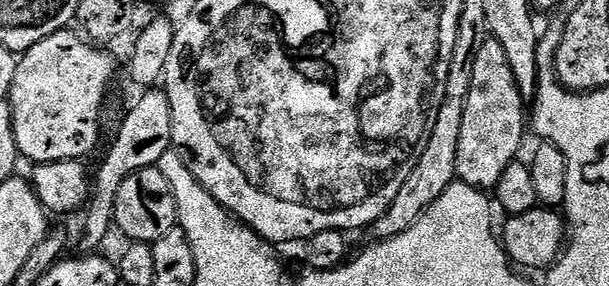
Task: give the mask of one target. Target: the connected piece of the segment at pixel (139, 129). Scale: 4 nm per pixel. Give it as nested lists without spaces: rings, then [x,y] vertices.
[[[152,87],[145,93],[127,113],[100,170],[94,173],[94,188],[90,193],[90,204],[87,206],[88,218],[84,221],[84,238],[80,241],[79,252],[92,255],[99,250],[102,239],[114,228],[114,199],[118,195],[118,187],[122,187],[122,179],[126,179],[134,171],[155,168],[162,155],[171,150],[173,117],[170,111],[168,93],[160,87]]]

